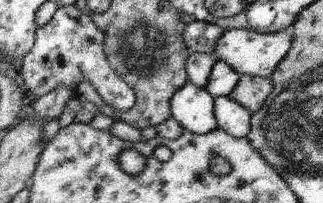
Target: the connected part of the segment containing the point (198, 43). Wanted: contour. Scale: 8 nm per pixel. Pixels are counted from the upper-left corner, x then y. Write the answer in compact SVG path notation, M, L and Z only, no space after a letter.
M195 20L185 28L183 39L191 52L213 54L224 32L219 25Z

